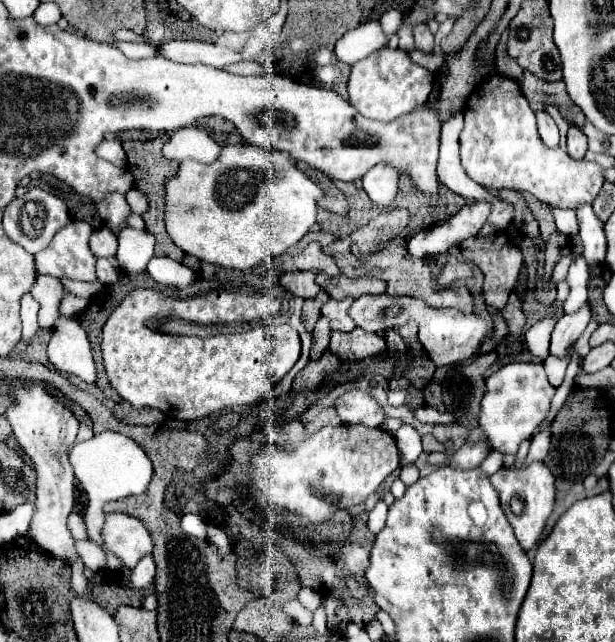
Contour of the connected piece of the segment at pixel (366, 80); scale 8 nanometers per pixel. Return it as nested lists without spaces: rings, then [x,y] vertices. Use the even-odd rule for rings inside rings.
[[[385,47],[351,67],[347,87],[349,101],[361,115],[377,121],[391,121],[427,101],[433,89],[433,75],[425,67],[415,65],[403,49]]]

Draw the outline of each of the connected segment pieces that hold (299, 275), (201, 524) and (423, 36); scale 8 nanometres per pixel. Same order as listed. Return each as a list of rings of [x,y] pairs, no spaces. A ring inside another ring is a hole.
[[[291,271],[281,277],[281,285],[295,297],[315,299],[321,287],[315,283],[315,273],[311,271]]]
[[[185,513],[181,517],[181,529],[189,537],[197,537],[197,539],[205,539],[207,537],[205,521],[203,521],[203,517],[199,513]]]
[[[427,25],[415,27],[415,47],[421,49],[423,53],[433,53],[433,33],[429,31]]]

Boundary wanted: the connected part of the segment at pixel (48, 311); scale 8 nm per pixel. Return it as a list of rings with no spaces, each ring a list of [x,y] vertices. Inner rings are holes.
[[[39,275],[37,281],[35,281],[35,285],[31,287],[31,295],[41,303],[41,309],[39,309],[39,327],[41,329],[53,327],[57,315],[61,315],[59,305],[61,305],[61,299],[65,295],[61,281],[55,279],[55,277]]]

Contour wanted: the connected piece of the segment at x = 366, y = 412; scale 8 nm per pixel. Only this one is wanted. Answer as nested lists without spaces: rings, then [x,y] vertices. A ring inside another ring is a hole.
[[[349,391],[343,397],[335,401],[335,409],[343,423],[349,425],[367,425],[367,427],[379,427],[385,419],[383,409],[377,405],[377,401],[363,393],[363,391]]]

